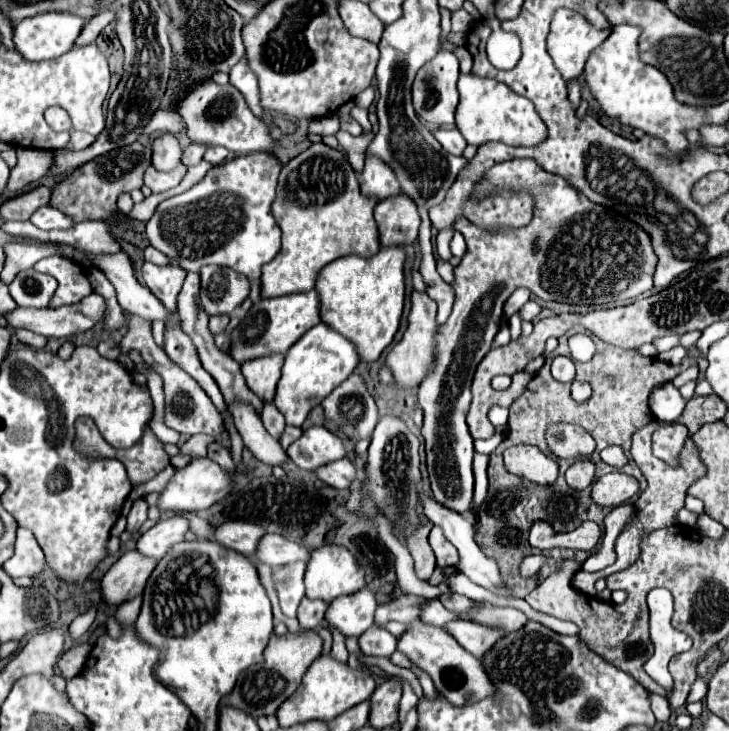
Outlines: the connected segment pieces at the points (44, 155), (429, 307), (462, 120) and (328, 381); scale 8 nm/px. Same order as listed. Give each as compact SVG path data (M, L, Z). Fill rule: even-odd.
M16 149L18 163L10 173L10 181L6 191L22 191L30 183L38 181L48 173L48 169L54 165L56 155L68 153L68 149L56 149L56 151L42 151L42 149Z
M412 291L412 307L408 315L408 329L404 331L404 337L398 345L394 345L386 357L386 367L392 369L394 373L394 385L400 389L412 389L418 387L428 373L428 367L432 365L434 359L434 335L438 331L436 327L436 303L424 295L422 291Z
M468 73L460 75L458 91L460 103L456 109L456 127L464 135L466 143L480 147L486 141L502 141L506 145L530 147L542 143L548 137L548 129L536 113L532 101L514 93L508 85Z
M318 323L316 327L306 331L306 335L300 337L284 357L282 377L278 381L274 397L276 409L286 417L288 425L300 427L308 413L312 411L312 407L320 405L326 395L330 395L344 379L348 379L356 365L358 365L356 347L328 325Z

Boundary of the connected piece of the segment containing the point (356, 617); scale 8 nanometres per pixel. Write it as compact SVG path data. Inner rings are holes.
M364 587L354 595L334 599L326 609L324 621L344 637L360 637L370 625L374 625L376 607L374 593Z

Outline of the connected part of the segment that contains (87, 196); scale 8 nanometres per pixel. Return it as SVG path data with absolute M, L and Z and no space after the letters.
M130 143L126 147L114 149L106 155L100 155L88 163L84 163L82 167L76 167L70 175L66 175L64 179L60 179L56 183L56 187L52 189L50 195L50 207L64 211L74 223L82 223L82 221L104 221L116 215L118 207L118 195L120 193L130 193L132 189L140 189L142 177L146 167L152 161L152 151L144 145Z

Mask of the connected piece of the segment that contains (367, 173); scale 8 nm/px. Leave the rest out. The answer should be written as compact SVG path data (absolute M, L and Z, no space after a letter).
M368 159L364 165L364 171L358 175L360 191L366 197L376 197L378 201L394 197L400 193L400 183L396 183L396 175L392 175L392 169L386 163L380 163L380 159Z

